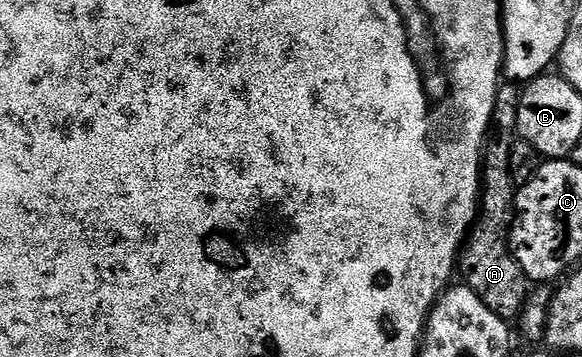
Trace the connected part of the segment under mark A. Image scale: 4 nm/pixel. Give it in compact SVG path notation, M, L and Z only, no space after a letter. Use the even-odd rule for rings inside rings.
M511 93L511 101L505 103L509 109L501 109L501 94L493 103L491 128L485 142L481 166L481 204L478 218L459 250L458 272L462 284L472 289L498 317L515 319L527 306L529 279L511 252L511 226L515 223L515 195L517 186L511 174L511 148L517 140L517 115L519 95ZM463 273L463 277L462 277Z

